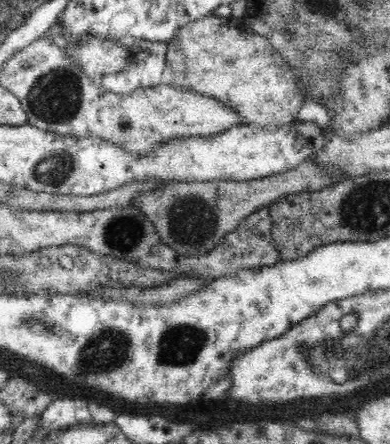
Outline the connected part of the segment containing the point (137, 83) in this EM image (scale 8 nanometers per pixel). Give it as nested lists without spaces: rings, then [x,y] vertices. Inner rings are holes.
[[[136,40],[130,47],[132,58],[124,70],[98,79],[103,89],[114,95],[129,95],[133,90],[157,87],[165,69],[168,42]]]

